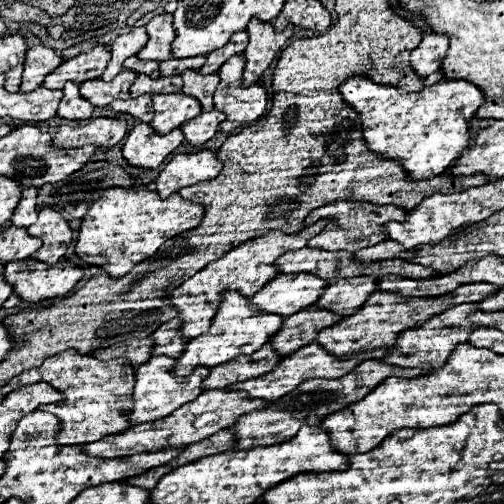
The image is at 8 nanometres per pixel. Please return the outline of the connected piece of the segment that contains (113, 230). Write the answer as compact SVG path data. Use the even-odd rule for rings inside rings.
M108 188L82 218L76 254L86 264L100 266L110 276L118 278L132 270L138 262L154 256L168 238L196 228L202 222L204 212L206 208L202 208L202 204L184 200L178 192L162 200L158 192L152 190Z

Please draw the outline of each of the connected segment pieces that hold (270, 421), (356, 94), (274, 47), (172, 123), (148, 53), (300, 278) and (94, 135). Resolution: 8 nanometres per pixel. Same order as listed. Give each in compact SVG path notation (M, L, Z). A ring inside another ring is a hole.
M364 360L364 364L358 364L352 374L348 372L342 378L336 380L324 380L324 378L310 378L304 384L300 384L296 390L292 390L288 396L282 396L276 402L270 402L268 408L250 412L240 416L240 420L236 420L236 424L232 426L232 432L236 436L236 450L248 450L254 446L272 446L272 444L280 444L284 440L290 440L292 436L296 436L296 432L308 424L320 424L322 418L326 418L328 414L346 408L348 404L362 400L372 388L376 388L382 380L386 380L388 376L418 376L424 374L422 370L410 370L410 368L398 368L398 366L388 366L382 360Z
M352 76L346 80L340 92L344 100L350 106L354 106L356 112L360 112L364 126L364 140L368 148L386 158L402 160L402 166L414 180L432 178L450 168L450 164L460 156L460 152L470 146L470 120L474 118L476 110L484 104L484 92L476 84L468 80L446 80L446 78L432 86L422 88L420 92L404 92L402 88L372 84L372 80L364 80L364 76Z
M252 18L248 22L248 36L250 42L244 50L246 56L246 68L244 68L244 84L250 86L258 82L262 72L270 66L270 62L278 56L278 52L288 44L292 38L294 26L288 24L282 32L276 32L270 22L262 22Z
M182 92L156 94L152 96L152 102L154 102L152 128L158 134L168 134L172 128L182 126L186 120L192 120L202 112L200 102L194 96L184 96Z
M162 12L156 14L148 24L148 44L142 48L142 52L138 54L140 60L168 60L172 56L172 42L174 42L174 24L172 24L172 14Z
M280 274L250 300L256 308L264 308L264 312L290 316L312 306L320 298L324 286L326 282L312 274Z
M92 118L82 124L62 124L54 136L56 148L80 148L84 144L96 146L116 146L126 134L124 118Z

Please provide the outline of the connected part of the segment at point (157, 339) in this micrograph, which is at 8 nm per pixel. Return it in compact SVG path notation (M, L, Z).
M174 318L170 322L164 322L158 330L154 330L150 334L150 338L154 340L152 346L152 354L166 354L170 358L178 358L186 346L186 338L178 332L180 328L180 320Z

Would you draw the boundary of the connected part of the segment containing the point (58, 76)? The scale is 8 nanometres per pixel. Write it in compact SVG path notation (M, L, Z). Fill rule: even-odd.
M98 44L98 46L90 48L88 52L80 52L78 56L60 64L54 72L50 72L46 76L44 86L46 88L64 88L64 84L68 80L80 84L80 82L86 82L86 80L100 78L108 60L110 60L108 46Z

